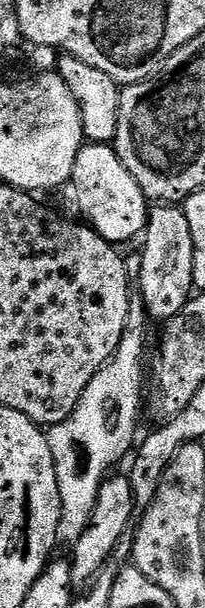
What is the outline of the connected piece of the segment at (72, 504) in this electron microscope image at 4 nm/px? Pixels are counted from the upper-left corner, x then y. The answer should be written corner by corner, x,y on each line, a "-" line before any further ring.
131,286
128,321
124,323
124,337
120,337
116,353
102,366
100,373
88,381
88,389
84,389
73,413
60,421
60,425
49,428
46,440
52,449
62,502
58,526
59,544
73,545
82,536
84,529
88,529
92,513
98,504
102,480
107,478
111,470
109,467
120,462
126,454
129,456
135,446
138,410
142,407
142,362
146,359
150,326
152,320
146,312
144,293
141,287

